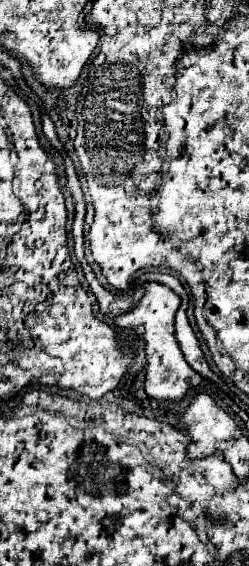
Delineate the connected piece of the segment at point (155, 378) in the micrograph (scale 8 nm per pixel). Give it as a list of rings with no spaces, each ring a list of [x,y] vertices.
[[[144,282],[142,288],[144,288],[142,300],[132,310],[116,316],[114,322],[124,330],[140,328],[140,332],[144,332],[142,338],[146,340],[146,354],[148,354],[146,382],[144,382],[146,392],[158,400],[182,400],[190,388],[200,388],[204,384],[204,378],[188,366],[174,338],[174,314],[180,306],[180,296],[158,282]]]

